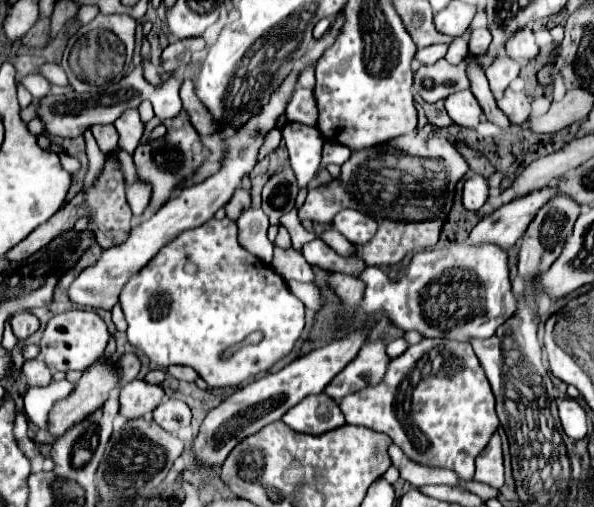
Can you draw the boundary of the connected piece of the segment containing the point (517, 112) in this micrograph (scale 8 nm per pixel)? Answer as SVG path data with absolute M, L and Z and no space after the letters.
M507 88L503 98L497 100L497 104L511 124L523 124L531 114L531 100L525 92L513 92L511 88Z

